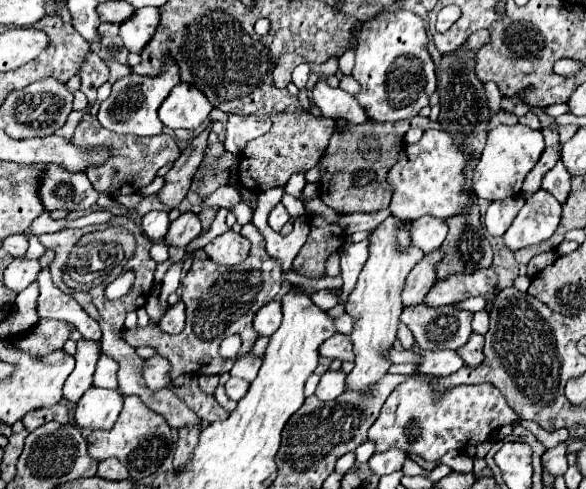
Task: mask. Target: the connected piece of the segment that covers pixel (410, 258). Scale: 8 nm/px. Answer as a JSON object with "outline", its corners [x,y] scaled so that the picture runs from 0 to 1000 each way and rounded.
{"outline":[[[671,438],[650,454],[630,491],[630,532],[623,536],[609,585],[592,609],[592,642],[609,650],[606,675],[599,683],[602,699],[602,720],[606,720],[606,753],[592,765],[592,802],[613,802],[626,806],[667,753],[664,736],[664,716],[677,699],[677,675],[681,675],[681,642],[688,638],[688,618],[684,618],[684,593],[691,564],[698,552],[722,528],[722,511],[712,503],[695,503],[691,511],[681,511],[677,479],[681,470],[698,474],[705,450],[684,450],[671,446]]]}

